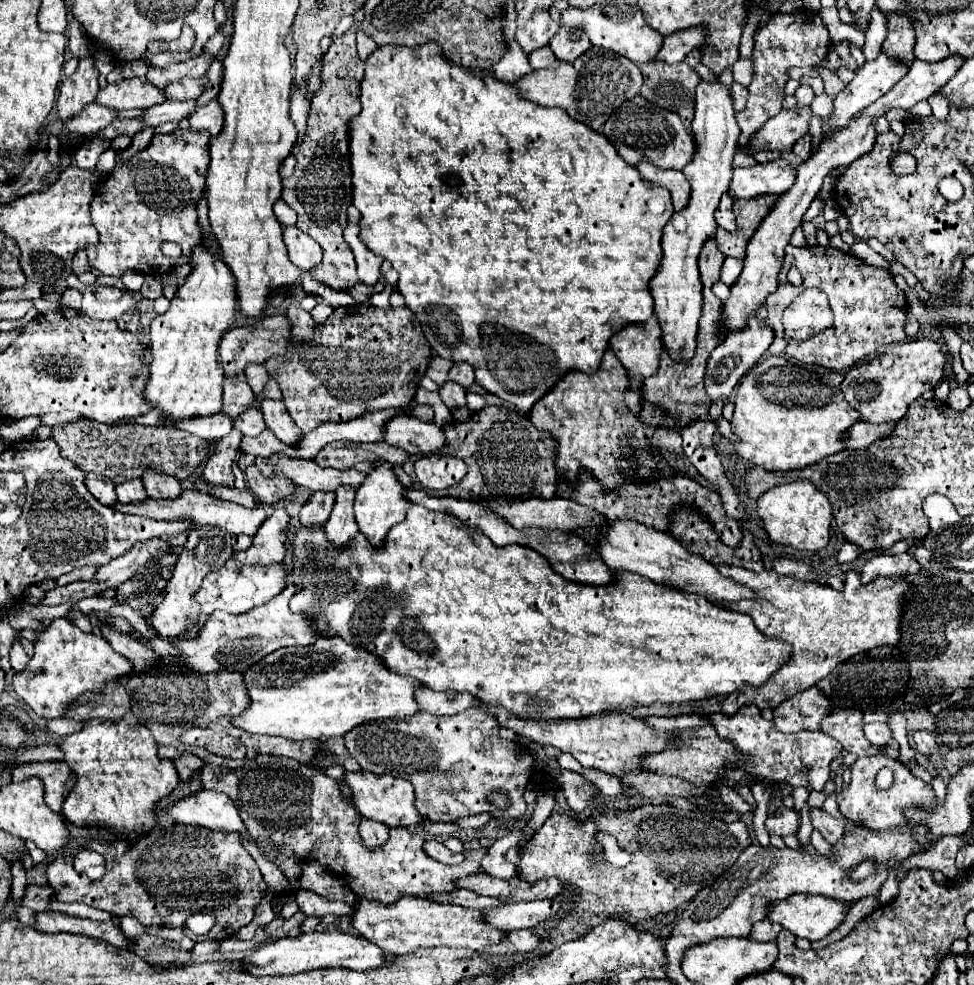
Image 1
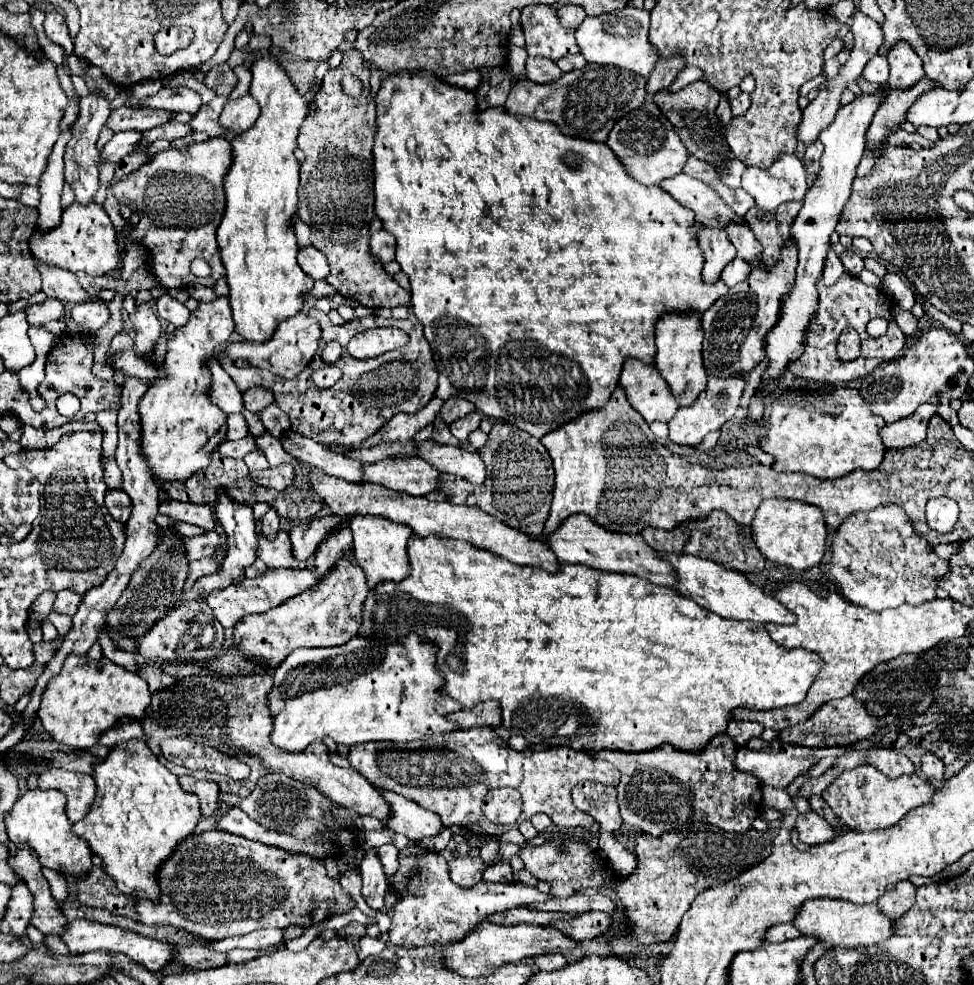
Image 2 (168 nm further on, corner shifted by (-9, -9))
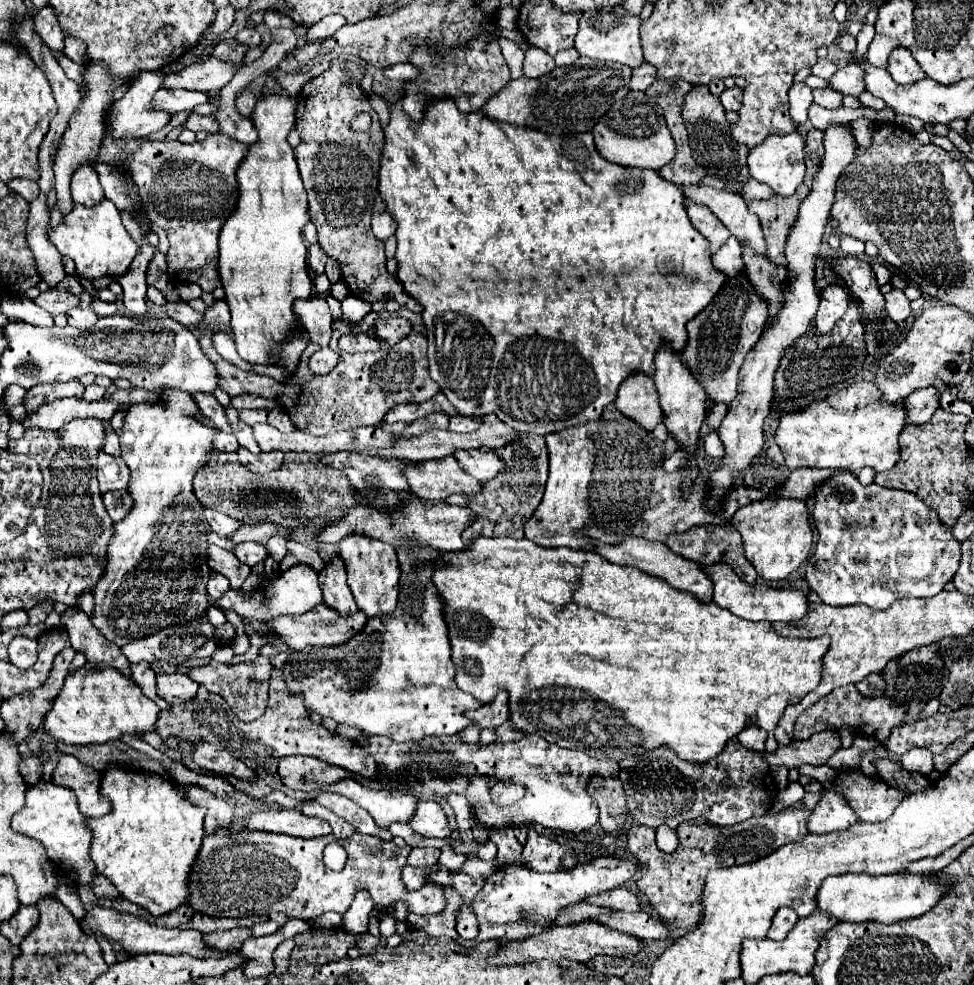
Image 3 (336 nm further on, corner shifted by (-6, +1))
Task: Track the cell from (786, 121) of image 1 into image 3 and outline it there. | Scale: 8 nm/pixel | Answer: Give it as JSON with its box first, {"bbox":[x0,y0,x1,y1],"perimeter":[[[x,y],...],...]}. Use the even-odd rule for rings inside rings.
{"bbox":[852,24,874,56],"perimeter":[[[864,24],[864,28],[860,30],[860,34],[856,36],[858,46],[856,46],[856,52],[852,56],[866,56],[872,38],[874,38],[874,26],[872,24]]]}

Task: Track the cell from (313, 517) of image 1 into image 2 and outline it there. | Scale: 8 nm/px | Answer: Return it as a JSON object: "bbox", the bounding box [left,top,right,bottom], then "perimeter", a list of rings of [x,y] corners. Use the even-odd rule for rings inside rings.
{"bbox":[315,522,353,578],"perimeter":[[[343,522],[337,530],[329,532],[327,538],[321,540],[321,544],[315,550],[315,568],[319,572],[319,578],[323,578],[323,574],[327,574],[327,570],[343,556],[351,556],[353,550],[353,538],[351,538],[351,530],[349,530],[349,522]]]}

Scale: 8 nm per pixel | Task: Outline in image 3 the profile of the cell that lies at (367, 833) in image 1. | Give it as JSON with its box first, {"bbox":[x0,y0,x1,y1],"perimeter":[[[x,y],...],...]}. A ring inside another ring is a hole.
{"bbox":[342,892,372,936],"perimeter":[[[358,892],[352,906],[342,914],[342,928],[348,934],[360,936],[368,932],[368,914],[372,912],[372,900],[368,900],[368,892]]]}

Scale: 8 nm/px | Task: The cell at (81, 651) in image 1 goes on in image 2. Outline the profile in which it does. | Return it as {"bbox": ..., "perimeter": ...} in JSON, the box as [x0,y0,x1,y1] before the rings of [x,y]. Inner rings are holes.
{"bbox":[37,654,151,750],"perimeter":[[[69,654],[61,672],[49,680],[41,696],[37,716],[41,718],[43,728],[55,738],[55,742],[85,750],[95,746],[99,734],[113,728],[119,718],[141,720],[149,702],[151,694],[147,690],[147,682],[137,672],[129,672],[109,658],[95,662],[87,654]]]}

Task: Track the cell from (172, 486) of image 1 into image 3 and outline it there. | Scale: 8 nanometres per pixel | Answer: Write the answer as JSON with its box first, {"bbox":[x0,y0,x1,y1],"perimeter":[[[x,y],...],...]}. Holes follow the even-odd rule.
{"bbox":[208,510,240,538],"perimeter":[[[210,510],[208,514],[208,524],[212,526],[214,532],[218,532],[218,536],[222,538],[230,538],[238,528],[240,528],[240,522],[238,520],[230,520],[230,516],[224,516],[216,510]]]}

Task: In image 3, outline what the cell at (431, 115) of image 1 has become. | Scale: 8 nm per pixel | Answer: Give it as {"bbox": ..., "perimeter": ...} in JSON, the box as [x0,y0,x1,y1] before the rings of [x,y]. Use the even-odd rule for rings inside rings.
{"bbox":[380,100,726,436],"perimeter":[[[396,100],[396,108],[390,108],[390,110],[392,110],[390,112],[390,124],[384,128],[386,144],[384,144],[382,164],[380,164],[380,194],[382,194],[384,202],[388,204],[388,212],[398,222],[398,230],[396,230],[398,248],[396,248],[396,256],[394,256],[398,260],[396,278],[400,278],[400,282],[408,290],[408,294],[414,296],[424,306],[422,318],[424,318],[424,324],[426,324],[426,330],[428,330],[426,336],[428,336],[430,376],[432,376],[432,380],[436,380],[440,384],[440,390],[454,404],[458,414],[470,416],[470,418],[482,418],[486,414],[496,412],[496,416],[500,416],[500,420],[512,420],[514,422],[512,428],[516,428],[516,432],[546,436],[546,434],[552,434],[552,432],[560,432],[560,430],[566,430],[566,428],[572,428],[572,426],[586,424],[590,420],[598,420],[602,416],[602,410],[616,400],[616,392],[628,376],[632,376],[634,372],[644,372],[646,376],[654,374],[654,354],[656,354],[658,348],[662,348],[662,344],[670,344],[670,348],[674,352],[684,350],[684,346],[688,342],[686,322],[692,320],[696,314],[700,314],[712,302],[712,298],[718,294],[718,290],[726,282],[726,274],[718,272],[712,266],[712,252],[710,252],[708,240],[700,232],[696,232],[696,228],[688,220],[686,206],[684,206],[684,194],[680,192],[678,186],[668,184],[656,170],[626,168],[626,166],[618,166],[618,164],[612,164],[612,162],[604,160],[600,154],[596,154],[596,146],[594,146],[594,140],[592,140],[590,132],[568,136],[568,142],[564,142],[560,136],[544,136],[542,132],[528,132],[528,128],[508,128],[508,124],[496,124],[494,120],[488,120],[488,116],[484,116],[482,112],[474,112],[472,116],[464,116],[464,114],[458,112],[458,108],[456,108],[456,104],[452,104],[452,100],[446,100],[444,104],[430,104],[428,106],[428,116],[424,116],[424,124],[408,122],[408,116],[404,116],[404,112],[402,112],[400,100]]]}

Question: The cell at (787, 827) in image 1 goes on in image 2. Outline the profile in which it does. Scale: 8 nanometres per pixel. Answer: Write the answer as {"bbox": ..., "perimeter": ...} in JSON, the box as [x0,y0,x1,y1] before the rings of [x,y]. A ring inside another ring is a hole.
{"bbox":[795,812,835,846],"perimeter":[[[815,812],[799,814],[795,826],[797,826],[799,840],[805,842],[805,844],[809,844],[809,846],[833,840],[833,836],[835,836],[833,828],[819,814],[815,814]]]}

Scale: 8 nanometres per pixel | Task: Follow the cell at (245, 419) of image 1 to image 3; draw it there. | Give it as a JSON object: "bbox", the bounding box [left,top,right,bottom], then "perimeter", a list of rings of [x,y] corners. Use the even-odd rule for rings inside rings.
{"bbox":[212,432,238,452],"perimeter":[[[216,432],[214,440],[212,440],[212,448],[218,452],[236,452],[238,450],[238,442],[232,434],[226,432]]]}

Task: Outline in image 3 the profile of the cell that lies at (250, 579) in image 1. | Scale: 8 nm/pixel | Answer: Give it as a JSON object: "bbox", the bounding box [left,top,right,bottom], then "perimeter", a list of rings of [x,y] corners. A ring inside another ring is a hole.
{"bbox":[220,564,324,626],"perimeter":[[[296,564],[292,566],[290,570],[278,574],[276,578],[276,584],[264,588],[264,590],[256,590],[250,594],[250,598],[242,598],[238,590],[228,590],[220,600],[220,608],[226,608],[226,610],[232,610],[236,612],[240,618],[246,618],[250,622],[260,622],[262,626],[278,616],[284,616],[284,614],[290,614],[290,616],[298,616],[298,614],[304,614],[304,612],[310,612],[312,608],[316,608],[318,604],[324,602],[324,596],[322,596],[322,590],[318,586],[318,572],[312,570],[310,566],[306,564]]]}

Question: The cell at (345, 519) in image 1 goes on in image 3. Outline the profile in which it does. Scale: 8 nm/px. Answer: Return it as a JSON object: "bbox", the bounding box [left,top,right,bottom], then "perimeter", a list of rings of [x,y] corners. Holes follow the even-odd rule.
{"bbox":[268,604,368,650],"perimeter":[[[320,604],[320,608],[314,608],[312,612],[306,612],[304,616],[280,616],[280,618],[268,622],[268,628],[274,630],[280,636],[280,640],[286,646],[290,646],[292,650],[304,650],[304,648],[310,648],[310,646],[326,648],[326,646],[346,644],[350,638],[354,638],[356,634],[362,632],[366,622],[368,622],[368,618],[360,610],[354,616],[338,618],[338,616],[334,616],[334,612],[328,612],[328,608],[324,608]]]}

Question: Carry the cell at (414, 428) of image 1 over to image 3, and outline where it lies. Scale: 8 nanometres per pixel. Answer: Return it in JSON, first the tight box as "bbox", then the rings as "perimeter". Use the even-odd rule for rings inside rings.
{"bbox":[456,452,504,482],"perimeter":[[[456,452],[456,460],[464,468],[464,472],[478,478],[480,482],[488,482],[496,474],[504,472],[504,460],[496,452]]]}

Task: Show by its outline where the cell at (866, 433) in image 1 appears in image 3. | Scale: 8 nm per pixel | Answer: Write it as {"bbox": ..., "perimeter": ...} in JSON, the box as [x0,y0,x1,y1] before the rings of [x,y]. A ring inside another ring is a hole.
{"bbox":[906,386,940,424],"perimeter":[[[928,386],[920,392],[914,392],[906,400],[908,424],[924,424],[940,408],[940,392],[934,386]]]}

